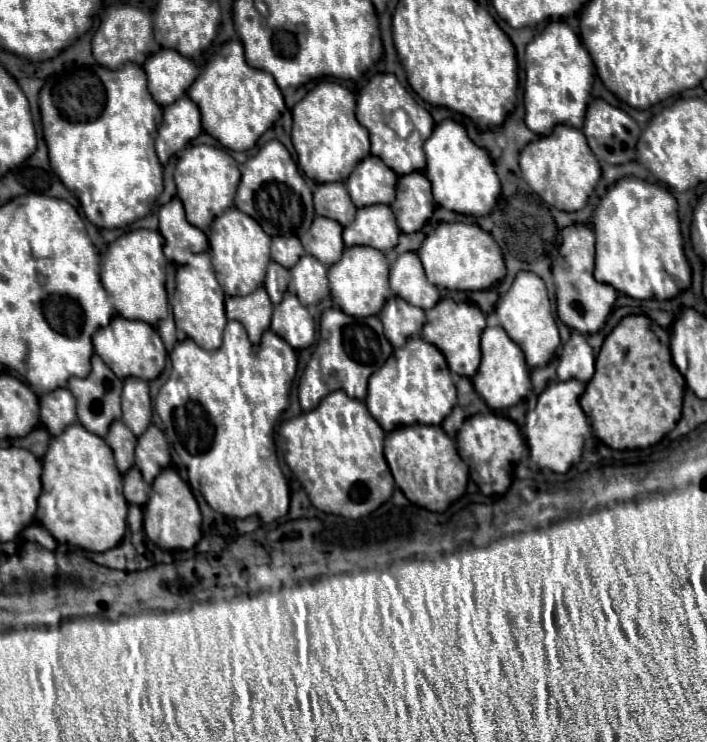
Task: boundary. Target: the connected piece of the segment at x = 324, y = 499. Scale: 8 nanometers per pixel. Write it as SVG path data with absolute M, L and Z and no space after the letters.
M342 390L328 394L318 408L304 412L282 426L282 436L286 438L286 464L294 472L294 476L304 486L306 494L310 494L310 502L322 510L344 518L360 518L374 512L393 494L395 482L384 456L385 431L370 416L366 404L362 400L348 398Z

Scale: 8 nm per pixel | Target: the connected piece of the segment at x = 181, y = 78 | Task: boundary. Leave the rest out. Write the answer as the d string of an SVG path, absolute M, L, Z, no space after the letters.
M162 48L152 54L144 64L148 76L148 92L160 106L168 106L186 94L186 88L198 76L198 68L190 58L180 56L174 50Z

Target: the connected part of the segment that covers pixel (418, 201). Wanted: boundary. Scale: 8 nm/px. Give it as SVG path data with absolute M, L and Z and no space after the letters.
M412 172L398 178L396 200L392 204L402 232L418 232L434 212L430 182L424 174Z

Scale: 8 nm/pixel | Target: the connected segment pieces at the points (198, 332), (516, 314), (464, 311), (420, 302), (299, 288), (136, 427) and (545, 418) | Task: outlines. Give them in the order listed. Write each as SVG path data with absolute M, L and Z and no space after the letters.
M208 252L194 254L192 262L177 268L175 276L176 287L170 294L170 307L176 328L182 330L188 338L192 338L204 350L216 350L222 344L222 330L226 326L225 295L222 286L218 284Z
M520 272L516 276L512 288L500 298L500 302L496 306L496 316L500 320L500 326L506 330L506 334L526 354L526 362L530 368L546 366L550 362L554 350L560 344L560 334L558 334L556 320L552 316L546 286L540 276L536 276L534 272Z
M440 300L430 312L426 312L426 318L428 322L424 324L422 338L434 344L446 356L446 362L454 374L472 378L480 364L480 336L486 328L484 312L470 302Z
M404 252L396 258L390 268L390 288L396 296L424 310L432 308L440 300L434 284L426 280L422 262L418 260L416 252Z
M304 254L302 260L298 260L298 264L290 272L296 296L304 306L318 304L324 296L328 296L330 288L326 278L326 266L320 264L314 256Z
M138 378L124 380L121 396L122 421L136 436L140 436L152 418L152 400L148 392L148 382Z
M580 380L550 384L538 396L538 406L534 408L534 412L528 412L524 434L530 448L530 456L538 466L544 466L552 472L566 472L572 466L572 462L576 462L582 456L584 436L590 430L586 414L578 404L582 392L584 384Z

